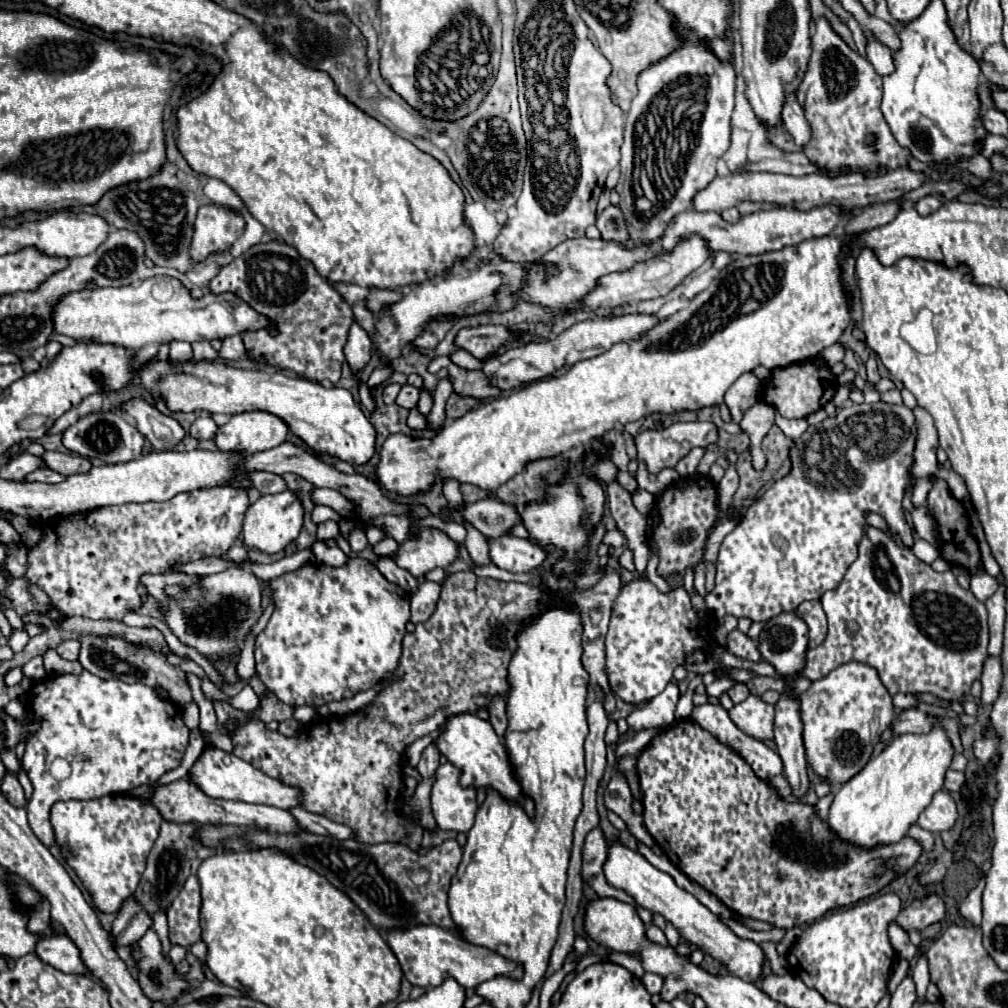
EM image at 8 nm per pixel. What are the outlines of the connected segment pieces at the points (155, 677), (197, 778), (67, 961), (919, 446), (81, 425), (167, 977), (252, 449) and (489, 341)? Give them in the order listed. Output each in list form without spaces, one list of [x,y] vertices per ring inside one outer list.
[[[83,636],[79,638],[81,642],[81,656],[79,662],[85,670],[89,670],[91,674],[109,680],[109,678],[117,678],[123,682],[139,682],[145,686],[155,686],[159,684],[167,696],[175,702],[179,702],[181,706],[191,702],[191,690],[185,682],[185,672],[181,668],[175,668],[167,662],[167,658],[163,654],[157,654],[153,650],[141,650],[135,648],[133,644],[125,642],[123,638],[97,638],[97,636]]]
[[[207,746],[201,756],[195,760],[195,764],[189,768],[189,780],[203,790],[211,798],[225,798],[225,800],[241,800],[241,802],[251,802],[251,804],[267,804],[267,806],[277,806],[277,808],[293,808],[299,806],[299,788],[291,788],[281,784],[279,780],[269,778],[255,766],[251,766],[245,760],[239,760],[235,754],[223,752],[219,748]]]
[[[65,934],[39,938],[35,944],[35,954],[41,962],[51,964],[61,972],[87,974],[87,968],[83,968],[83,960],[79,960],[79,950],[75,948],[75,944],[71,944],[71,940],[67,940]]]
[[[919,406],[913,408],[913,412],[915,412],[915,424],[917,424],[917,440],[913,450],[911,474],[915,478],[925,478],[925,476],[937,474],[935,450],[939,446],[939,440],[937,440],[937,430],[933,426],[931,414]]]
[[[93,412],[87,414],[85,418],[79,418],[77,424],[67,428],[63,432],[63,446],[79,456],[85,458],[97,458],[105,464],[119,464],[127,460],[135,460],[143,452],[143,436],[139,436],[139,430],[125,422],[121,416],[115,412]]]
[[[149,928],[145,936],[135,942],[133,958],[139,962],[139,984],[143,994],[153,1002],[171,1004],[175,1002],[189,984],[175,972],[173,964],[161,954],[161,942]]]
[[[271,412],[235,414],[229,424],[221,426],[215,444],[219,450],[255,454],[279,446],[289,438],[289,426]]]
[[[485,324],[485,326],[473,326],[473,328],[461,328],[453,340],[453,344],[461,350],[471,352],[475,358],[483,360],[497,352],[499,346],[505,346],[513,340],[513,336],[507,332],[505,326]]]

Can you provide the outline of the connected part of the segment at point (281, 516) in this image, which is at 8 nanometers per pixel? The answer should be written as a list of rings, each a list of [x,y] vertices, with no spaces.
[[[293,490],[267,494],[247,508],[243,522],[243,544],[247,548],[257,548],[267,554],[275,554],[281,552],[287,544],[291,544],[299,536],[301,526],[303,526],[303,504]]]

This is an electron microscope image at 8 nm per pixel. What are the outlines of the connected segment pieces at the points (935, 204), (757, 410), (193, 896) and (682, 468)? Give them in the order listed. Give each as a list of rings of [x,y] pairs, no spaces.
[[[925,196],[925,198],[921,198],[921,200],[915,204],[915,210],[917,210],[921,216],[927,216],[927,214],[939,210],[939,208],[941,208],[941,200],[939,200],[937,196]]]
[[[757,402],[753,408],[749,408],[741,420],[741,428],[751,436],[751,454],[753,454],[753,466],[761,472],[765,470],[765,458],[763,458],[763,452],[761,452],[761,440],[763,436],[769,432],[769,428],[773,426],[773,420],[775,414],[773,414],[773,408],[767,406],[765,402]]]
[[[189,876],[179,896],[173,900],[167,918],[171,930],[171,944],[191,946],[201,940],[201,924],[199,924],[199,908],[201,894],[199,882],[195,876]]]
[[[694,448],[692,449],[679,464],[677,464],[677,472],[679,472],[679,476],[692,476],[696,473],[696,469],[698,463],[703,457],[705,452],[704,448]]]

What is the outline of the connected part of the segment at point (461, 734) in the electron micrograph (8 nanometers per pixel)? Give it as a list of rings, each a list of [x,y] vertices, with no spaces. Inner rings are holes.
[[[480,709],[477,715],[463,712],[449,716],[443,724],[445,728],[443,734],[439,734],[435,740],[435,748],[439,750],[441,756],[445,756],[451,764],[455,764],[461,770],[461,784],[465,788],[467,786],[487,788],[487,784],[495,784],[495,788],[499,788],[503,796],[511,796],[511,800],[519,800],[519,804],[523,804],[527,812],[533,812],[531,800],[527,800],[527,796],[519,796],[519,784],[511,780],[511,768],[507,768],[507,750],[503,748],[503,742],[491,728],[491,724],[487,724],[489,720],[487,710]]]

